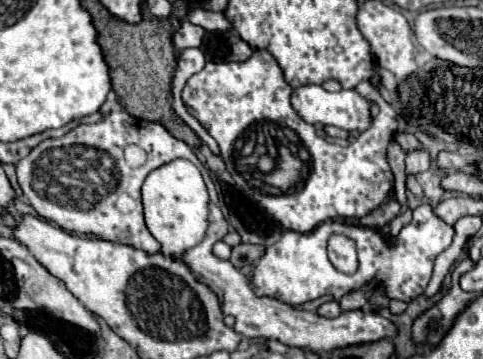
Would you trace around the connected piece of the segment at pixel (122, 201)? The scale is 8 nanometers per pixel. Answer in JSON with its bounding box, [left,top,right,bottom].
[17,110,205,254]

